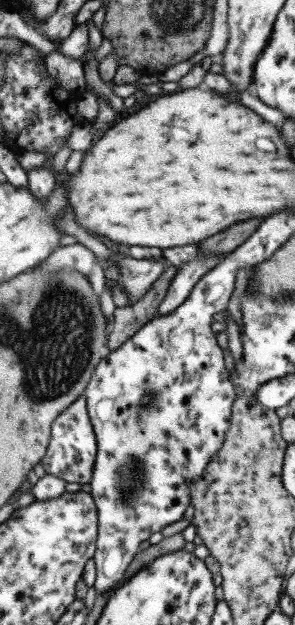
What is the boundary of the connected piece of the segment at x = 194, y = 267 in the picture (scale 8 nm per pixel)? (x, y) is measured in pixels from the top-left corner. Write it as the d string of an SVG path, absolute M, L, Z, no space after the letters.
M198 243L168 247L162 249L161 253L167 263L178 270L174 273L171 283L168 283L169 287L162 302L158 305L155 317L167 315L179 307L179 304L183 303L191 293L192 287L199 281L199 278L222 258L221 254L200 255Z

